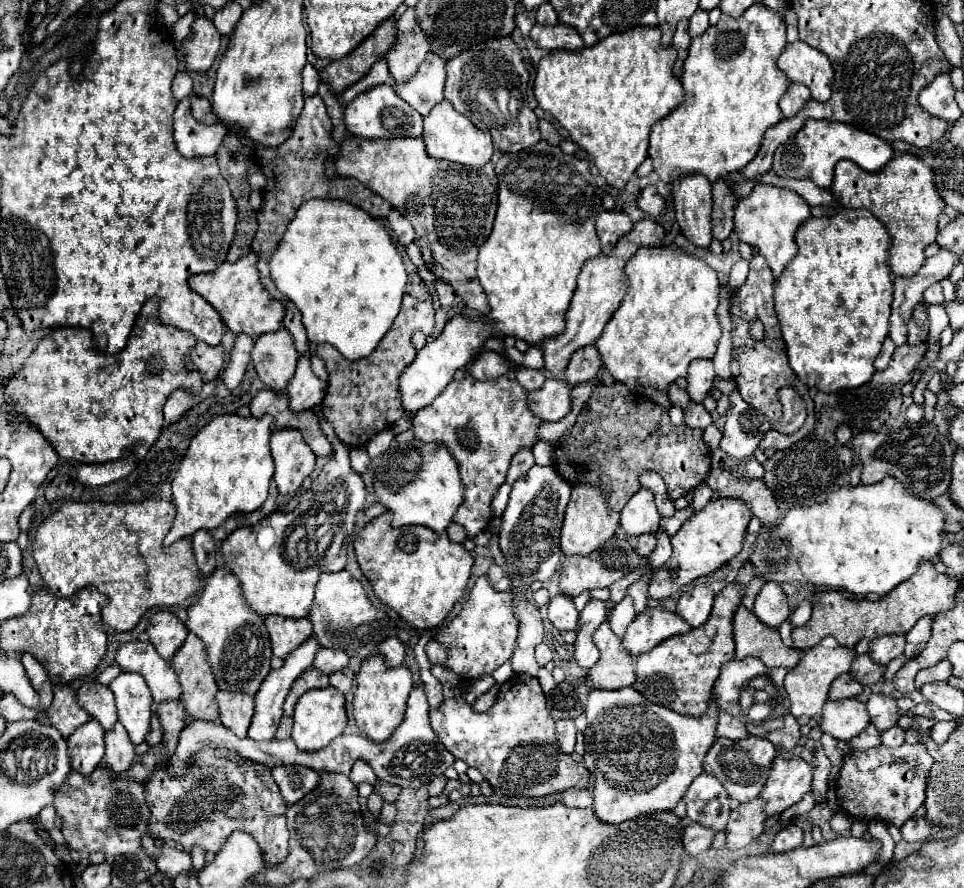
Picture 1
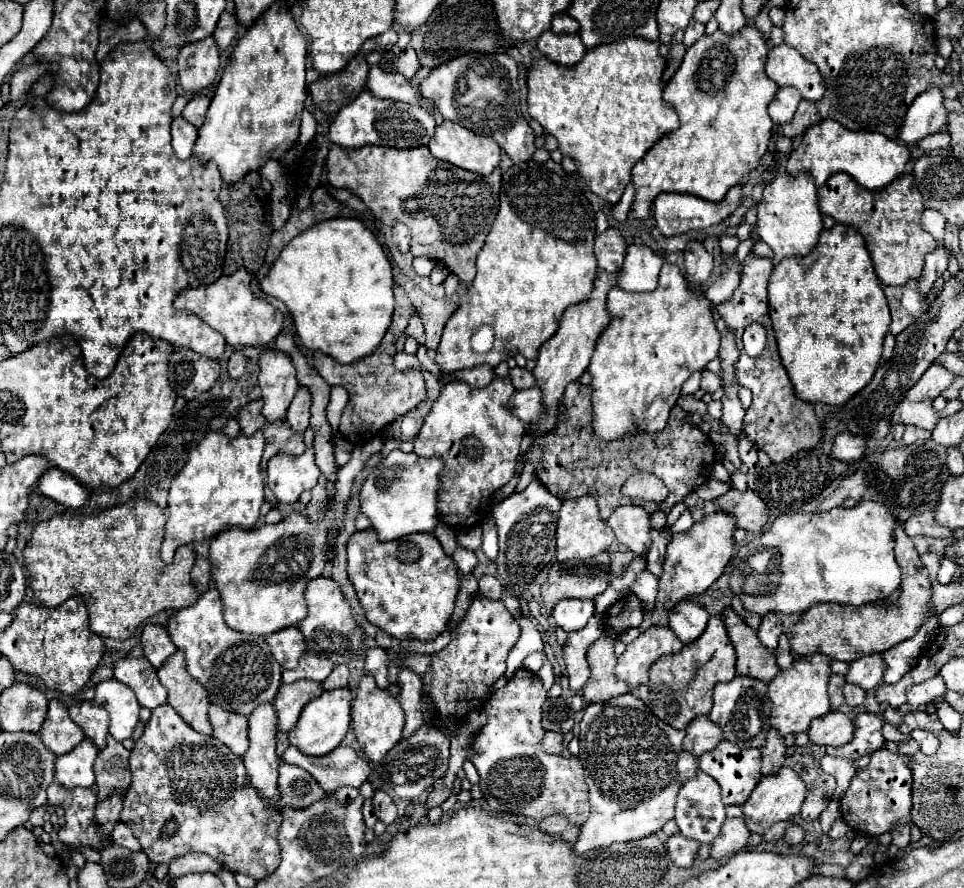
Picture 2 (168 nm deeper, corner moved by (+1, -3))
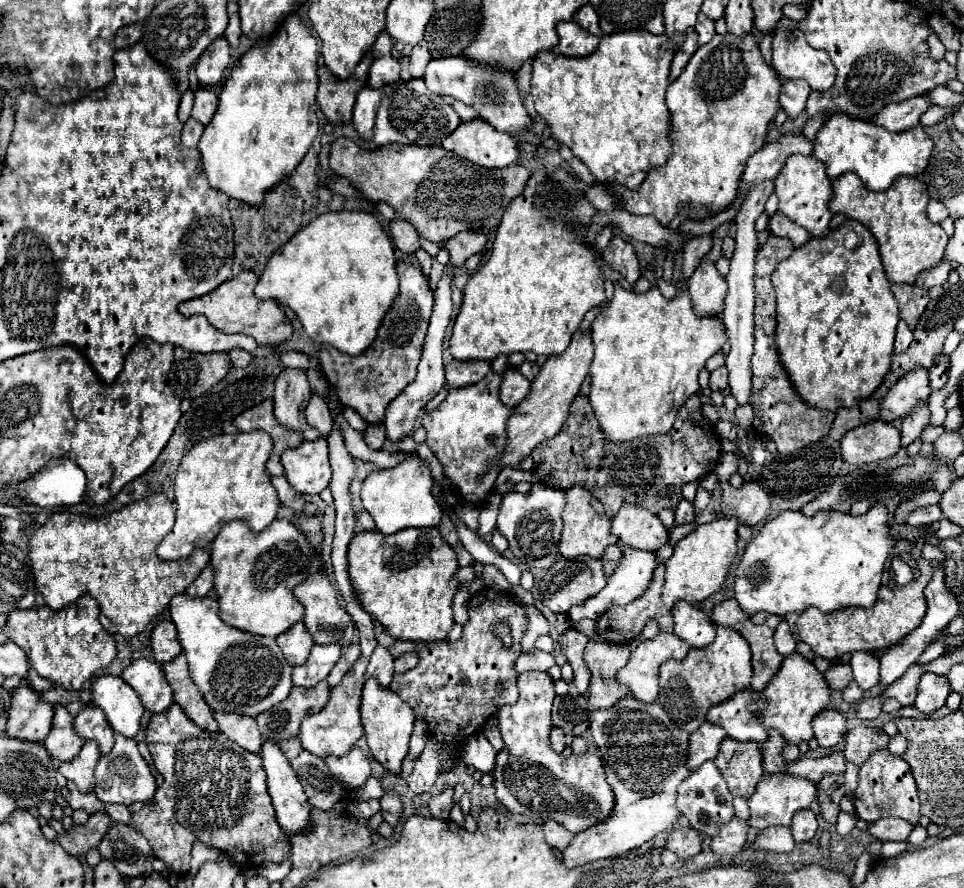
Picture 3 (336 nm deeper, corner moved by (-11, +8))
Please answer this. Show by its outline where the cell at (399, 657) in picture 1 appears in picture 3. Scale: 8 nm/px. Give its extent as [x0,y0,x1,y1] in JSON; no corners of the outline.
[366,647,394,687]

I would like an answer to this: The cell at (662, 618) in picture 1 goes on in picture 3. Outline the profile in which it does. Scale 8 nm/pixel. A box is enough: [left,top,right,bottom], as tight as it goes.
[616,631,688,703]

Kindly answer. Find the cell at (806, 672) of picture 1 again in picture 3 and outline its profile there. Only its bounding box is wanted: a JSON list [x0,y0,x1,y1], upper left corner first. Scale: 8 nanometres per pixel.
[748,653,830,745]

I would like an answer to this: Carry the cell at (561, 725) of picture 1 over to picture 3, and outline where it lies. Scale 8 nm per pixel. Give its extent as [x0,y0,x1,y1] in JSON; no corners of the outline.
[550,727,566,753]

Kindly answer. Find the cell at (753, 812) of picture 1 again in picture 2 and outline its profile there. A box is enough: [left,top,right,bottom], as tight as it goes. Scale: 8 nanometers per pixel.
[710,816,750,860]

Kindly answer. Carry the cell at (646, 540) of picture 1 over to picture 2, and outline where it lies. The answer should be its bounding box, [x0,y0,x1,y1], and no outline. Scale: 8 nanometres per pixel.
[612,552,636,576]

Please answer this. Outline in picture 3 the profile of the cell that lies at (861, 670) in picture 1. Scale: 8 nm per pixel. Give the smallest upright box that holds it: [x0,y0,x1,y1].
[842,681,864,705]

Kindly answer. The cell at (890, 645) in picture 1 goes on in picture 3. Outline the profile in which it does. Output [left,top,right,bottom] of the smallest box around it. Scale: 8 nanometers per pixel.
[850,653,880,691]

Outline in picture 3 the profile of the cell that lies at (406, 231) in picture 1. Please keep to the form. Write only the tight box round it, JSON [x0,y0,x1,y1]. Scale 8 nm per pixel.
[390,221,420,253]

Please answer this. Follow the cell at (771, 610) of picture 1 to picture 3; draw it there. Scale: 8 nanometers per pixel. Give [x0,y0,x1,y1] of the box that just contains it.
[774,621,796,657]

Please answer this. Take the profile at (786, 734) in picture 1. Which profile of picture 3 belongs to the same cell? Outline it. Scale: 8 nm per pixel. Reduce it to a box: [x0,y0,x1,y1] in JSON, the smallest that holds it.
[760,729,786,775]

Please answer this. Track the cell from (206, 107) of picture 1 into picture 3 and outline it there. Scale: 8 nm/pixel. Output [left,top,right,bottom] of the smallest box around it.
[192,89,218,125]

